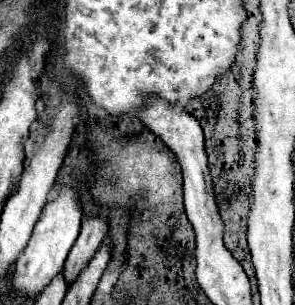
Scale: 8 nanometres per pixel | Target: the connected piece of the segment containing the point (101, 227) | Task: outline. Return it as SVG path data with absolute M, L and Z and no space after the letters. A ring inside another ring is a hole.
M88 215L82 221L80 237L76 239L76 243L70 249L70 255L64 263L64 273L66 273L66 277L70 277L70 283L74 283L78 273L86 267L86 263L96 253L96 249L104 243L106 235L108 235L108 217L106 215Z

